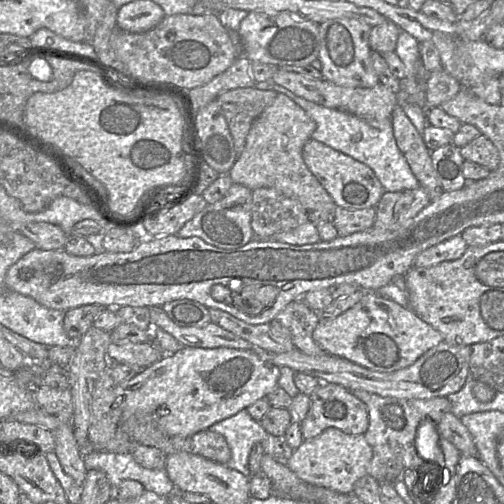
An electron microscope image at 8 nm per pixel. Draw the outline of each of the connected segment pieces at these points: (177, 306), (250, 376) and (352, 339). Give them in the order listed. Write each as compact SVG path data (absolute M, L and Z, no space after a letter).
M188 299L174 300L161 307L175 324L181 327L203 327L211 322L209 309Z
M182 347L174 354L164 354L161 359L145 368L125 383L122 413L114 437L105 446L106 452L129 453L132 442L129 435L121 430L121 421L130 416L158 414L158 425L169 436L191 436L209 429L215 423L229 418L242 409L247 409L257 400L266 398L278 386L280 368L268 359L262 359L252 350L227 347L213 349Z
M367 291L358 303L340 315L320 319L312 337L328 354L386 373L409 367L429 349L444 341L442 334L413 310L375 291Z

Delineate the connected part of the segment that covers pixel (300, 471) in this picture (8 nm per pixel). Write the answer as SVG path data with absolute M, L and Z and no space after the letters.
M328 428L315 438L304 440L294 450L287 465L302 481L339 493L352 493L358 479L367 475L372 449L364 435L350 435L336 428Z

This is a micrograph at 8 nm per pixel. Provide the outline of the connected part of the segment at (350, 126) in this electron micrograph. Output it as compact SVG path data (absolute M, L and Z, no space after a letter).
M272 78L262 82L255 82L254 87L259 90L274 90L293 100L316 124L311 138L370 167L385 192L410 190L420 186L406 158L396 144L391 125L386 126L384 129L373 128L357 116L341 110L328 108L296 96L288 89L276 84Z

